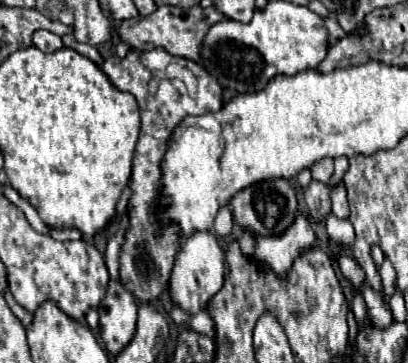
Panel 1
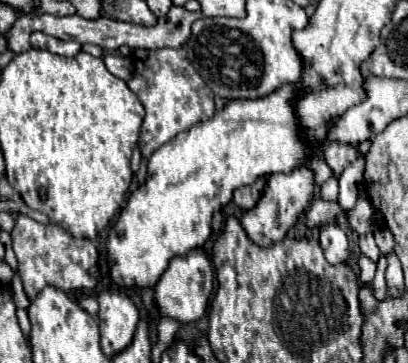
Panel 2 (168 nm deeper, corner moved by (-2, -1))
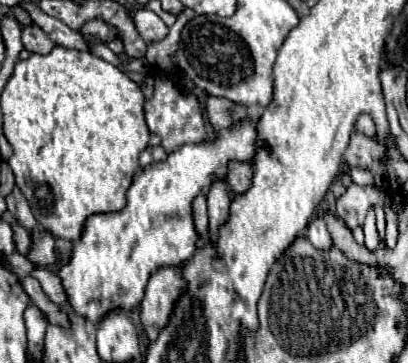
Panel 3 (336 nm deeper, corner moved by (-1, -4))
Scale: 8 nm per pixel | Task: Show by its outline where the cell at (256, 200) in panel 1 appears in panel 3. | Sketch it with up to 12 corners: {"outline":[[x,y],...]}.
{"outline":[[247,161],[227,163],[227,183],[233,193],[251,185]]}

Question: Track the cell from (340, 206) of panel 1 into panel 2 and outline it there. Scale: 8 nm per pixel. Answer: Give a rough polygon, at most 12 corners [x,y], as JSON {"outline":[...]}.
{"outline":[[364,158],[344,168],[338,178],[338,206],[350,212],[356,206]]}

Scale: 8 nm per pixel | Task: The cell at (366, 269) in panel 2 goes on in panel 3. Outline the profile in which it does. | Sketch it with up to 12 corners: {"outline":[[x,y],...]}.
{"outline":[[369,209],[363,229],[365,247],[375,251],[379,233],[375,227],[375,211]]}

